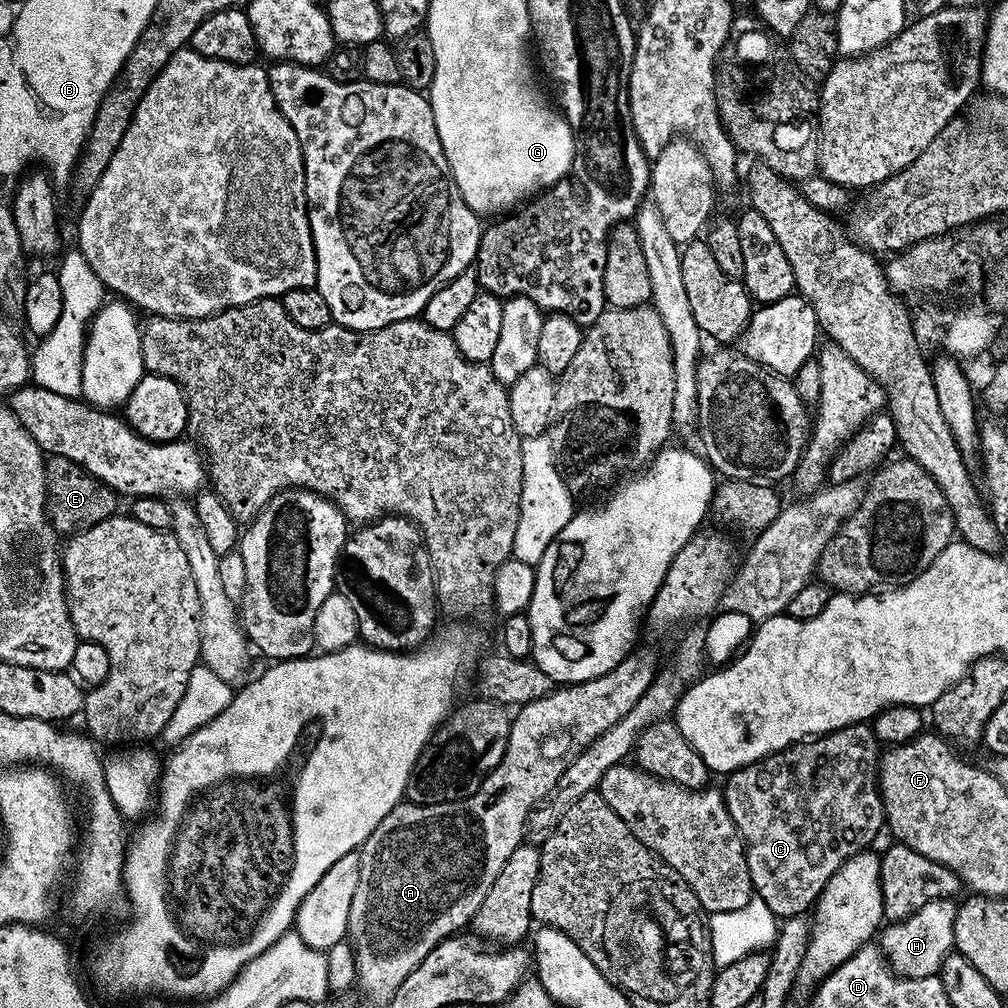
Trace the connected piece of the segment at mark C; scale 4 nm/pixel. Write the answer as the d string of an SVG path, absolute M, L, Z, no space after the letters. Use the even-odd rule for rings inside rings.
M852 724L829 736L818 736L805 743L795 744L784 752L776 752L766 760L758 764L752 764L741 772L733 772L727 777L728 788L726 787L726 799L728 809L734 818L734 822L740 828L740 834L744 838L748 850L748 865L750 866L750 878L755 895L770 906L770 910L778 918L791 918L803 916L815 909L820 896L826 890L830 878L838 874L838 870L848 859L863 852L876 840L880 831L885 831L886 817L884 815L884 793L880 788L880 762L882 759L882 743L868 724Z

